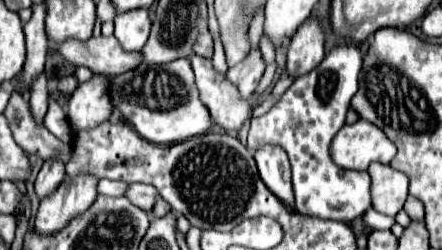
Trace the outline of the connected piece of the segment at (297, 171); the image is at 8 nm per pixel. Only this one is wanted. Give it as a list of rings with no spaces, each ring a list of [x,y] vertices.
[[[336,46],[310,74],[296,78],[268,114],[252,118],[246,146],[252,152],[266,144],[286,150],[292,164],[296,210],[300,214],[350,222],[370,208],[370,176],[336,166],[328,152],[334,134],[344,126],[350,100],[358,90],[360,68],[362,52],[358,46]]]

